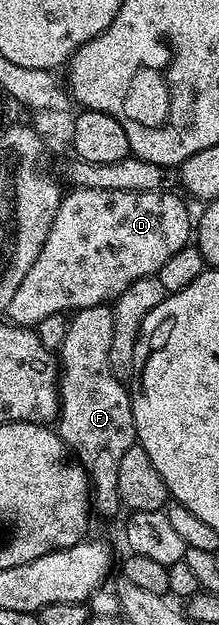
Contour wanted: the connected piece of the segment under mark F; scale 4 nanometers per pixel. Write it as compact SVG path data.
M106 303L80 309L69 323L60 350L56 432L90 478L93 508L110 517L120 509L116 487L120 459L128 447L136 444L130 390L123 378L114 374L110 362L114 311Z

